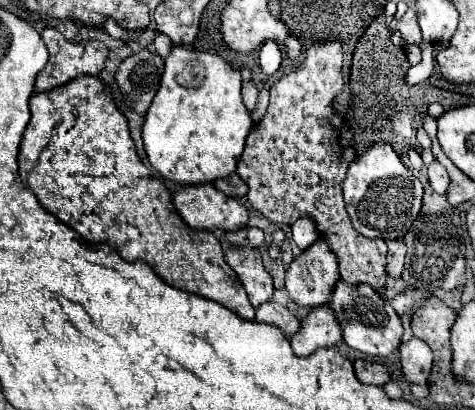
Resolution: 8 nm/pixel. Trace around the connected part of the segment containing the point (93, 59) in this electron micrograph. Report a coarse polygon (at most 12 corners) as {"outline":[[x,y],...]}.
{"outline":[[46,28],[50,60],[36,78],[36,92],[98,76],[108,48],[96,40],[70,42]]}

